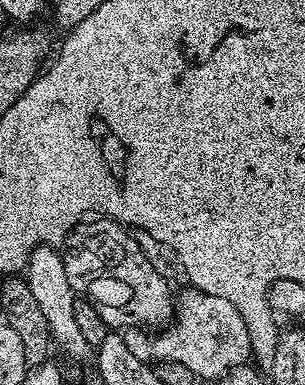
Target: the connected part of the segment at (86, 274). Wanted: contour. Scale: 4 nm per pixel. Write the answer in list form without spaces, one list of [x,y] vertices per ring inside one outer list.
[[[105,217],[83,221],[70,230],[61,244],[60,254],[64,273],[68,273],[68,285],[102,310],[107,328],[161,328],[171,322],[175,305],[172,291],[170,295],[171,284],[148,263],[135,236],[123,224]]]

